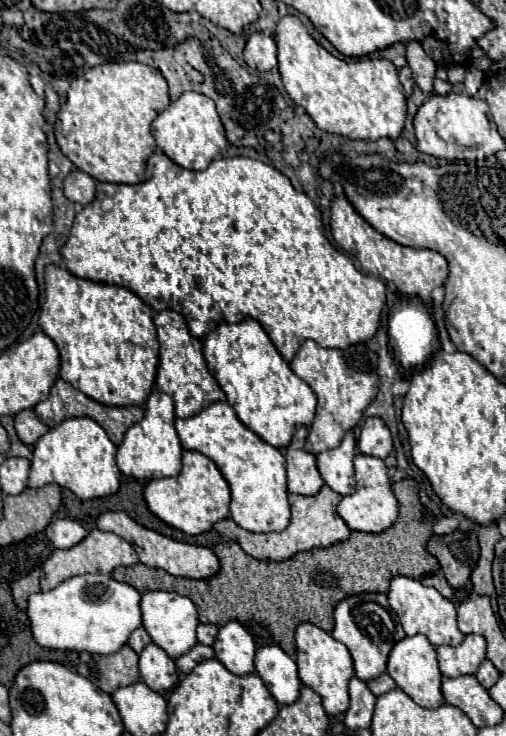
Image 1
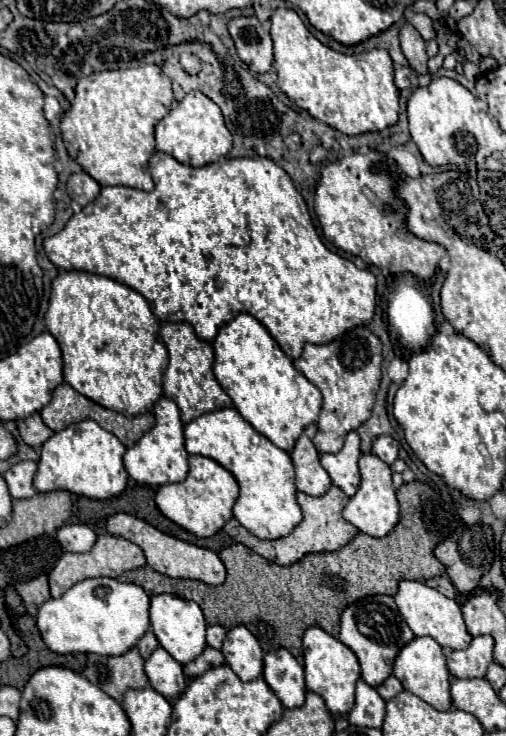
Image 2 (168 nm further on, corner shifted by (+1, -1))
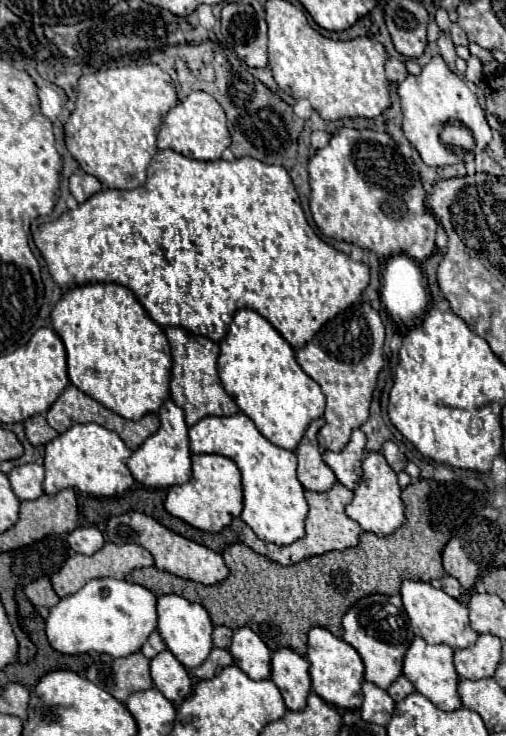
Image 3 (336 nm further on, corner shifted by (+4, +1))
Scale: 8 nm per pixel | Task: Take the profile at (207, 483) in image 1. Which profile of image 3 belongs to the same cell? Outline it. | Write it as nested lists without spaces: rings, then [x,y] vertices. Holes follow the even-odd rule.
[[[193,454],[191,462],[193,462],[191,480],[169,488],[165,496],[165,510],[193,528],[205,532],[219,532],[221,528],[231,524],[231,520],[235,520],[243,510],[241,472],[233,460],[219,454]]]

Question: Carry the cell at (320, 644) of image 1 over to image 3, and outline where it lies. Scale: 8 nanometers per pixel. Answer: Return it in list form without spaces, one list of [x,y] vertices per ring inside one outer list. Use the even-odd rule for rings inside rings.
[[[311,628],[307,640],[307,660],[309,660],[309,674],[313,690],[335,708],[343,710],[357,710],[361,706],[361,682],[363,682],[363,662],[357,650],[341,638],[335,638],[327,628]]]

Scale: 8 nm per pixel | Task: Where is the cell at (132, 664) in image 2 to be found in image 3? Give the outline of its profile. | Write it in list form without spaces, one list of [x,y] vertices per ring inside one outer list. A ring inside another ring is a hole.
[[[141,652],[125,658],[101,654],[87,668],[87,678],[121,702],[125,702],[133,692],[153,688],[153,680],[149,676],[149,658],[145,658]]]

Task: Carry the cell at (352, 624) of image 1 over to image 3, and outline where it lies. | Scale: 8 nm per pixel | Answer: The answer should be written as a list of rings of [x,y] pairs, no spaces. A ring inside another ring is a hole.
[[[371,594],[371,596],[361,598],[343,616],[343,630],[345,630],[343,640],[359,652],[365,664],[365,680],[373,682],[375,686],[383,690],[389,688],[391,682],[401,674],[403,656],[413,640],[413,630],[403,610],[401,596]]]

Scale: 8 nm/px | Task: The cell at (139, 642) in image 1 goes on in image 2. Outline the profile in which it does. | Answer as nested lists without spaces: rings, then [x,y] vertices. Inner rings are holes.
[[[148,630],[148,632],[138,640],[138,644],[136,644],[136,648],[140,650],[140,654],[142,654],[144,658],[148,658],[158,646],[160,646],[160,644],[158,644],[158,638],[154,636],[152,630]]]

